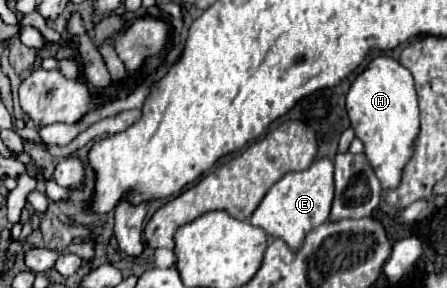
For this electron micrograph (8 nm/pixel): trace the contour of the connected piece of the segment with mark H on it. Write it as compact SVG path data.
M376 56L368 68L354 80L346 94L346 110L356 138L364 144L368 164L374 168L382 190L396 190L404 176L404 166L414 154L414 142L420 132L418 100L412 74L394 58Z

